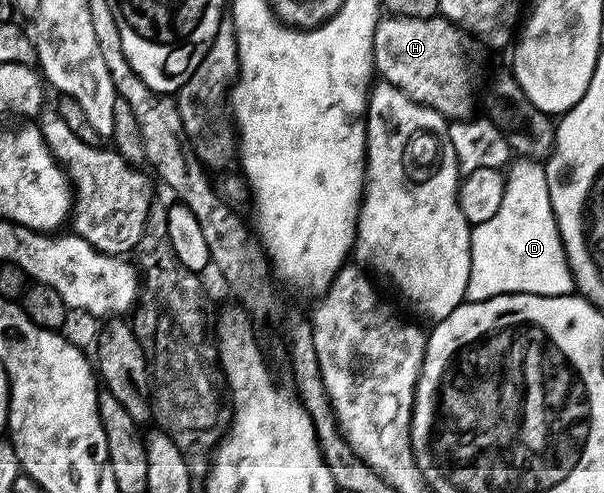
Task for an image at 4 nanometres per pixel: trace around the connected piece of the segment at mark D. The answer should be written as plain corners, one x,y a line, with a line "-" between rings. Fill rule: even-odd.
518,157
516,161
505,174
503,204
499,204
499,212
495,212
491,220
483,220
483,224
472,227
469,235
471,272
465,297
471,302
486,302
504,294
538,294
550,298
575,290
565,245
551,208
544,165
525,157

